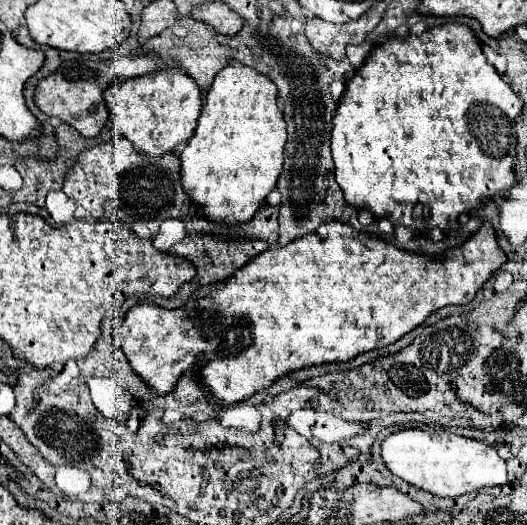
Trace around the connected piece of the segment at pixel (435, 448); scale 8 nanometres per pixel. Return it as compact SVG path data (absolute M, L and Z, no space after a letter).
M407 428L401 432L393 432L383 440L381 456L385 466L395 476L417 490L425 490L441 498L457 498L467 492L477 492L481 488L501 486L507 482L505 460L499 458L493 446L451 434L447 430Z

